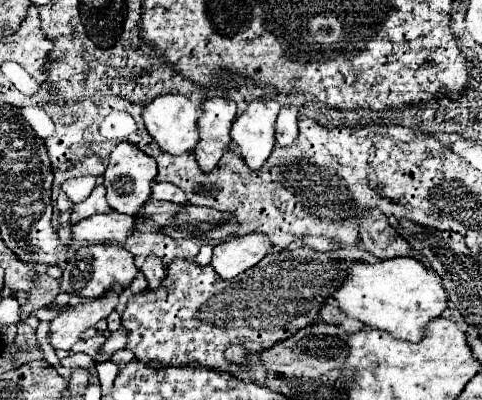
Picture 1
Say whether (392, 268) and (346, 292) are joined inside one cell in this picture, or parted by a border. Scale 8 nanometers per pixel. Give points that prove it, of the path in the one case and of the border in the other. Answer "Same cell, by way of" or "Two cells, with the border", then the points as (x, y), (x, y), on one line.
Same cell, by way of (375, 290)

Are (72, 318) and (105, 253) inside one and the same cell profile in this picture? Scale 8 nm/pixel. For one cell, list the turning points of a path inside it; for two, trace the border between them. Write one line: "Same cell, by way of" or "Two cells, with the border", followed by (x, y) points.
Two cells, with the border (77, 299), (103, 298), (108, 292), (110, 292), (112, 288), (114, 288), (114, 286), (120, 286), (122, 290)

